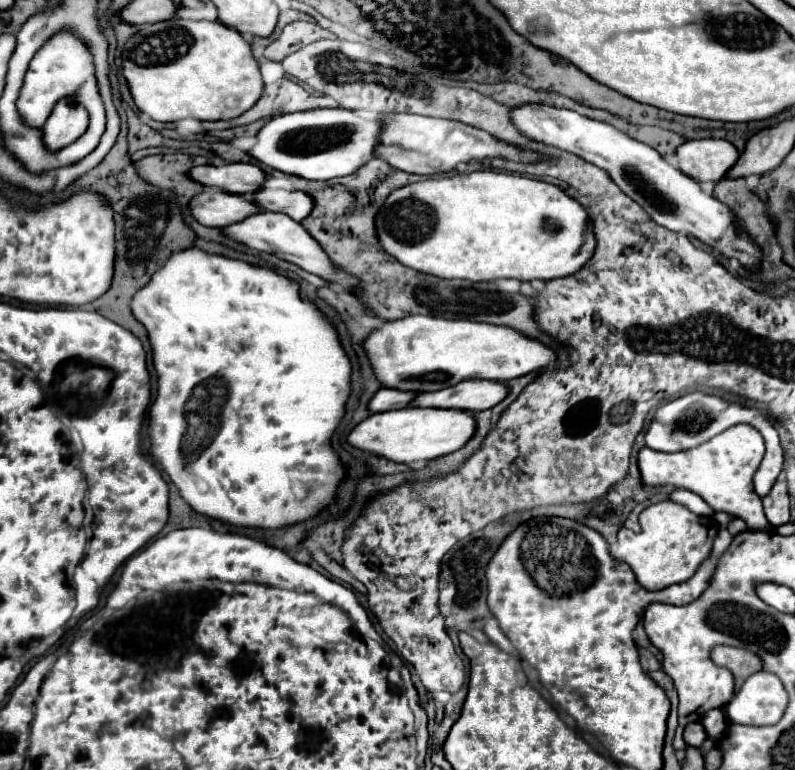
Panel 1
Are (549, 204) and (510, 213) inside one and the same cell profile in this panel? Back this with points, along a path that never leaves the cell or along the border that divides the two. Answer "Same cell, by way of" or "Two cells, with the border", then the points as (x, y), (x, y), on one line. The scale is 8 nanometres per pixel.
Same cell, by way of (532, 211)

